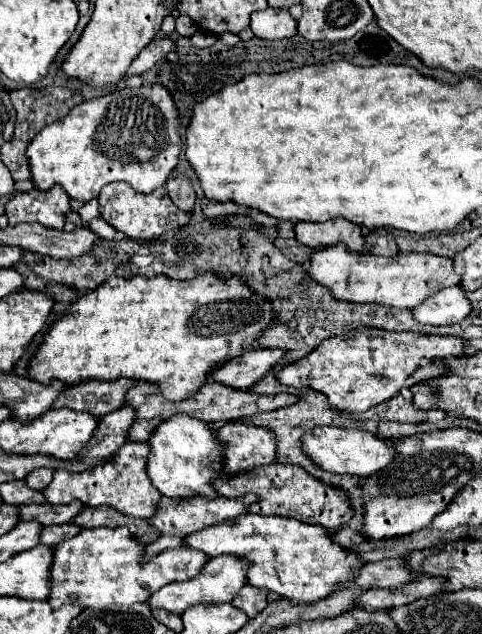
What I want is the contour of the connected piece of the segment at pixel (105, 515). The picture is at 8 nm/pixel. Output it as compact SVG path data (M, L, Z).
M83 508L79 516L73 518L75 524L79 524L81 528L99 528L99 526L107 526L107 528L117 528L121 526L121 520L125 524L127 516L121 516L121 512L113 512L113 508Z

